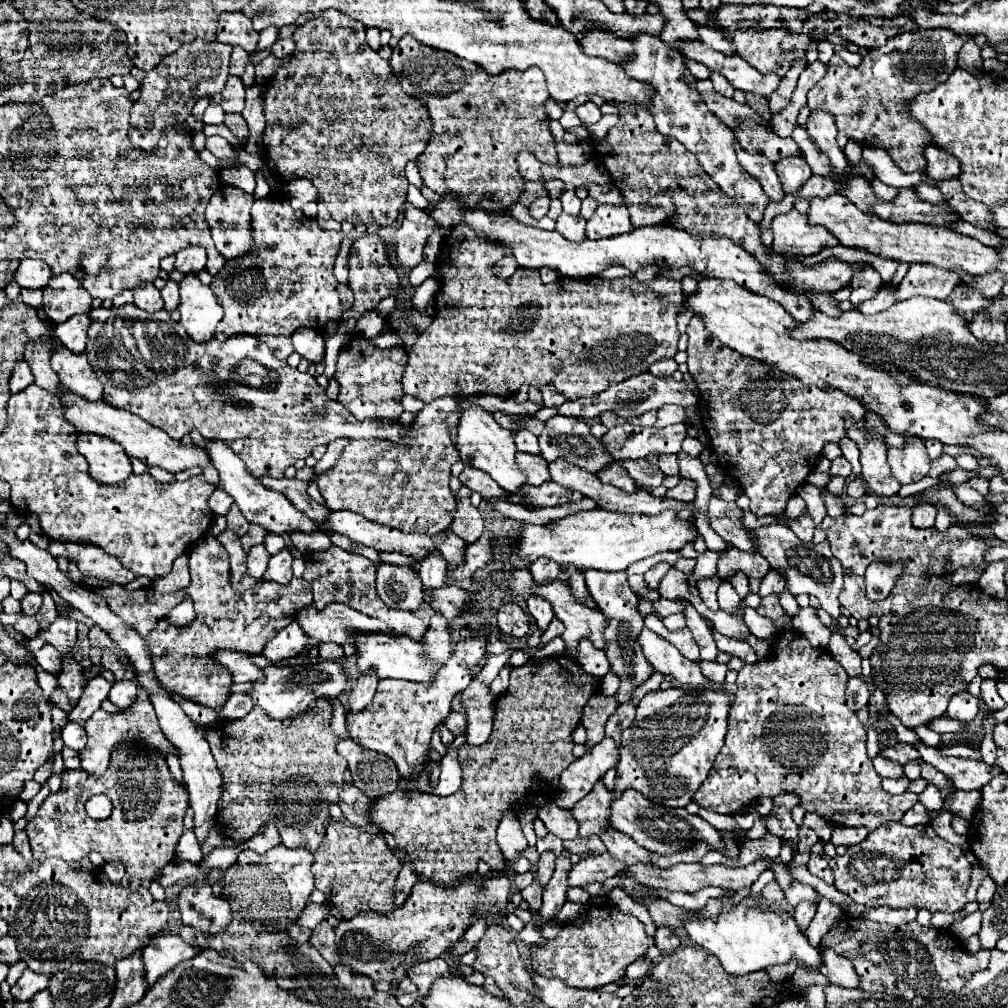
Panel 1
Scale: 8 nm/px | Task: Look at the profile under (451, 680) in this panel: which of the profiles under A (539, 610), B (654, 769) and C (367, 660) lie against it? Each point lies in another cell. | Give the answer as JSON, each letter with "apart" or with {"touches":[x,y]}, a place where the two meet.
{"A":"apart","B":"apart","C":{"touches":[413,680]}}

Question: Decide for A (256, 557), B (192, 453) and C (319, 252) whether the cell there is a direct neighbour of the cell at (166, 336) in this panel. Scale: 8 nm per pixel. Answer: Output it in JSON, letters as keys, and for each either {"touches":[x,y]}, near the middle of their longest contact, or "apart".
{"A":"apart","B":{"touches":[141,418]},"C":{"touches":[258,340]}}

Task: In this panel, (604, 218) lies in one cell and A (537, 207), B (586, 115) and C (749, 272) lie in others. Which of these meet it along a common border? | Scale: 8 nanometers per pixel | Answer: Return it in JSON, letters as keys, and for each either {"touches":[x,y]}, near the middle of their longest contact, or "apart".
{"A":"apart","B":"apart","C":{"touches":[618,234]}}

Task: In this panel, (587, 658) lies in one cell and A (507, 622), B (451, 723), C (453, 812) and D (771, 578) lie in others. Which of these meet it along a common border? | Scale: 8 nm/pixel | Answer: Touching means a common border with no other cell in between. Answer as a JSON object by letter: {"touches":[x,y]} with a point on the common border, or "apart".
{"A":"apart","B":"apart","C":{"touches":[586,672]},"D":"apart"}

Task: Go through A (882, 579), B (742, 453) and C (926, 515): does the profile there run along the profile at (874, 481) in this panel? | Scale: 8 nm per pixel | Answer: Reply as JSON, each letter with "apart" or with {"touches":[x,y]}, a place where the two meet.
{"A":"apart","B":{"touches":[851,421]},"C":"apart"}

